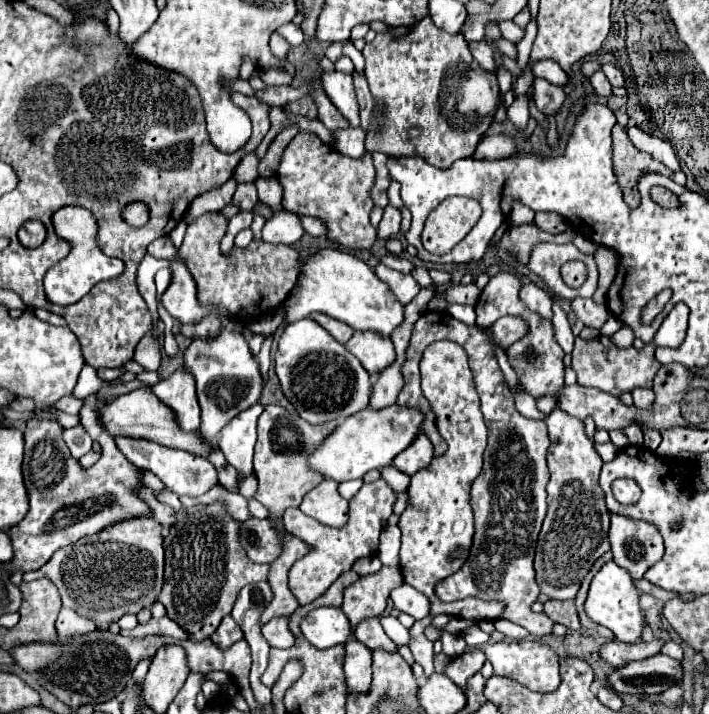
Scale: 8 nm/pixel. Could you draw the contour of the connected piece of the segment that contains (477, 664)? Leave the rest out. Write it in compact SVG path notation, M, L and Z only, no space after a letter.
M469 649L459 659L449 661L445 673L453 683L457 683L459 687L465 689L467 679L471 679L477 671L481 671L485 661L487 661L487 657L485 657L485 653L481 649Z

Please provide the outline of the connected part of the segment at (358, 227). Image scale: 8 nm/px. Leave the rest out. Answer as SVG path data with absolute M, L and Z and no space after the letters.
M299 133L283 151L281 163L277 167L277 179L283 187L282 206L287 211L317 217L327 227L327 239L339 241L347 249L369 249L375 243L375 227L369 223L369 213L373 209L371 187L375 185L375 167L371 161L371 153L363 159L351 159L335 149L327 147L315 133Z

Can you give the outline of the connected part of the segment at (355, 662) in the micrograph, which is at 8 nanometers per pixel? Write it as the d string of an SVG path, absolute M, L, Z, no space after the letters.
M349 639L345 643L345 679L347 679L347 691L349 693L367 693L369 685L371 685L371 649L365 649L365 645L361 645L361 641L357 639Z

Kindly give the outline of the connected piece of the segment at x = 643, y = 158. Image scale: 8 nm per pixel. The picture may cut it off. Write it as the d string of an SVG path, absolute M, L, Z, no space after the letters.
M621 125L613 127L613 165L615 165L615 177L623 189L625 203L633 209L639 203L637 177L641 177L645 173L667 175L675 183L685 185L685 175L681 171L675 173L675 171L667 169L663 163L659 163L657 159L653 159L651 155L637 151Z

